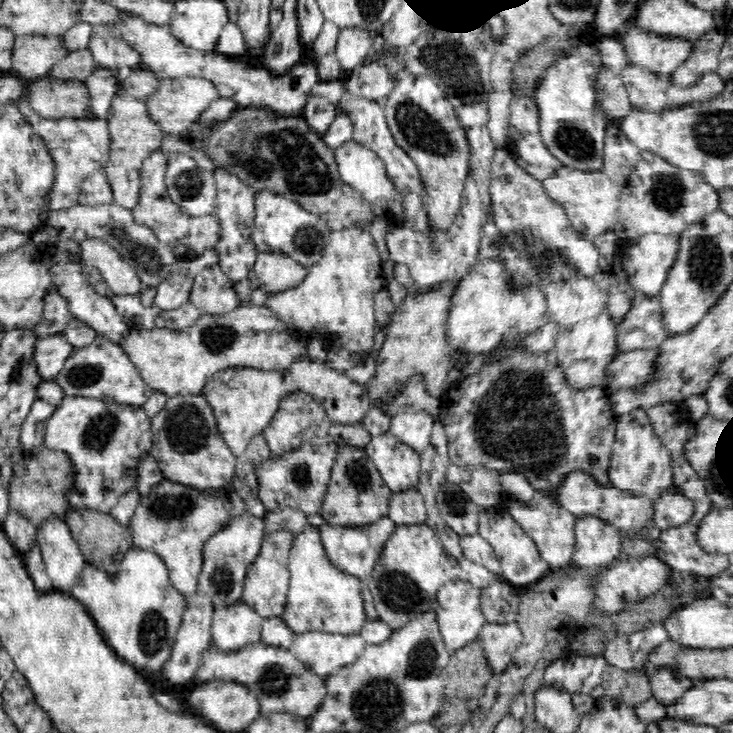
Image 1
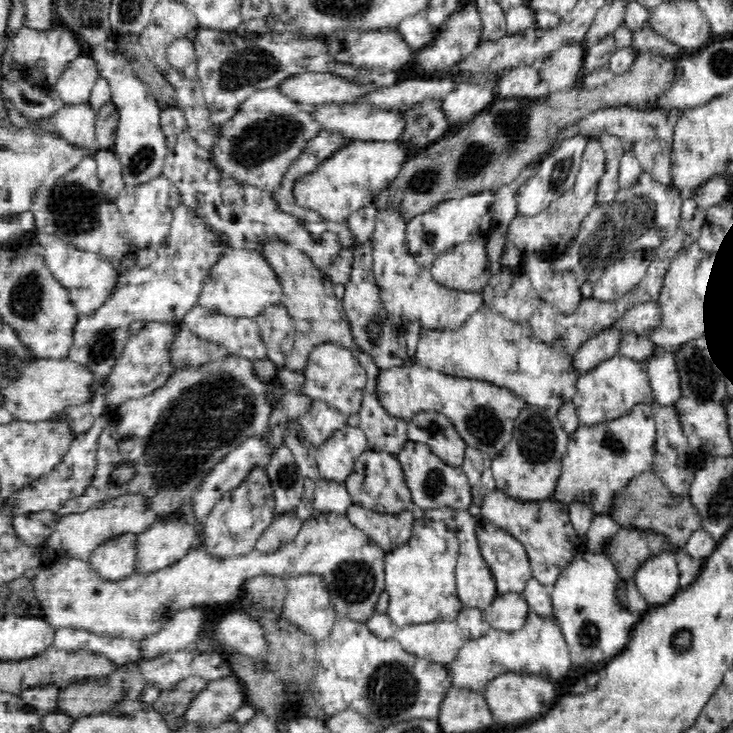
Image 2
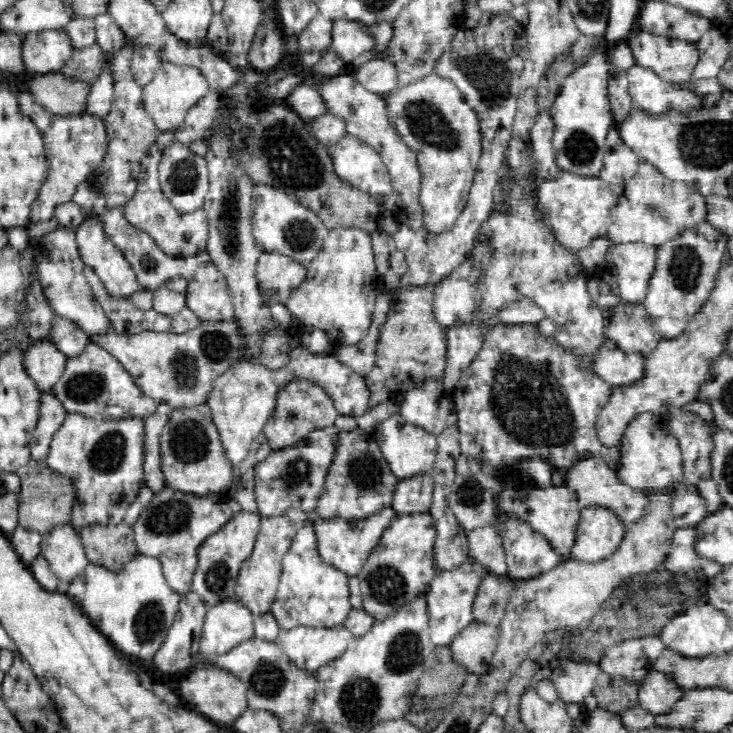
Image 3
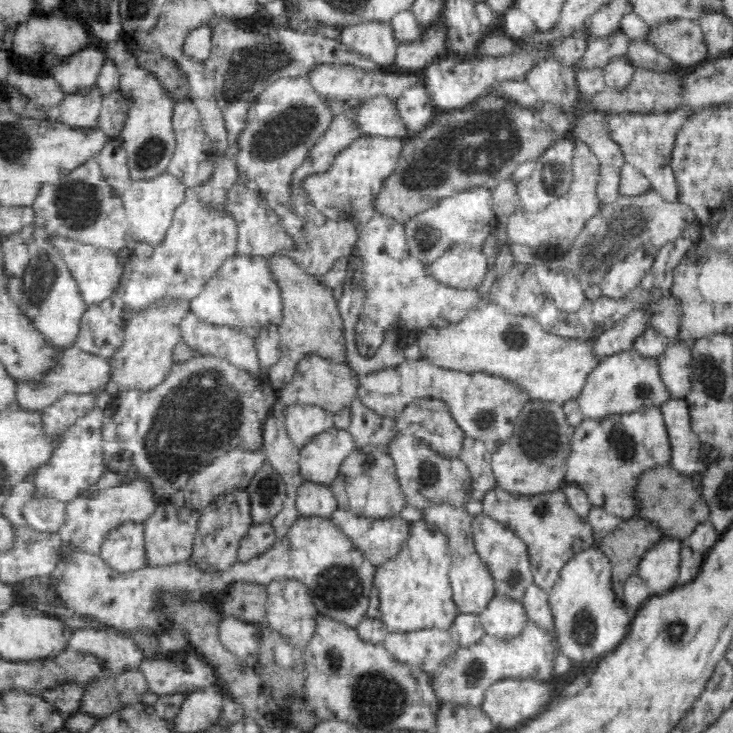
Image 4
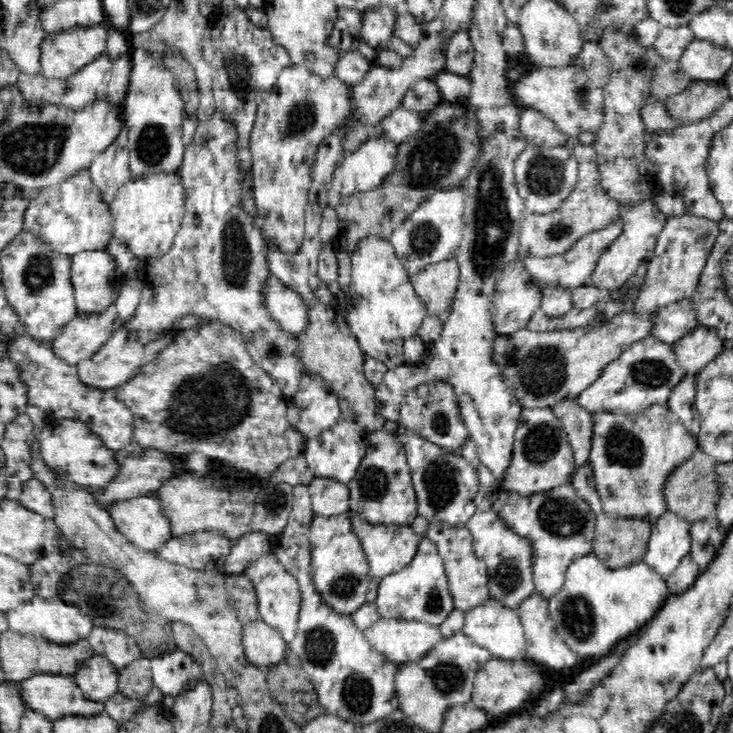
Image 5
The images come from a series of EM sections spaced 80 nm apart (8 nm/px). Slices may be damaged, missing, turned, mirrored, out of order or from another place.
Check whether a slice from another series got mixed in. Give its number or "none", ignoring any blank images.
none

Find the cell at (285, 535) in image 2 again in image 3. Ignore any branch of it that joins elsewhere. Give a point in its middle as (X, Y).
(483, 544)

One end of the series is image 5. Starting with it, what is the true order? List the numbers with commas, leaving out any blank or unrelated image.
5, 3, 1, 4, 2

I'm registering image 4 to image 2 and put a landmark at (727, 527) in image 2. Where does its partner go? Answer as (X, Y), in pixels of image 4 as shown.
(730, 519)

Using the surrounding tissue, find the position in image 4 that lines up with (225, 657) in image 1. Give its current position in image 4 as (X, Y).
(515, 650)

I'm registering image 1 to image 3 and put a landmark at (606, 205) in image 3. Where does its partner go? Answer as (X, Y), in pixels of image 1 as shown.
(615, 196)

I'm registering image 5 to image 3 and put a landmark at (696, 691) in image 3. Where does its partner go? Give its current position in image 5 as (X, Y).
(59, 678)

